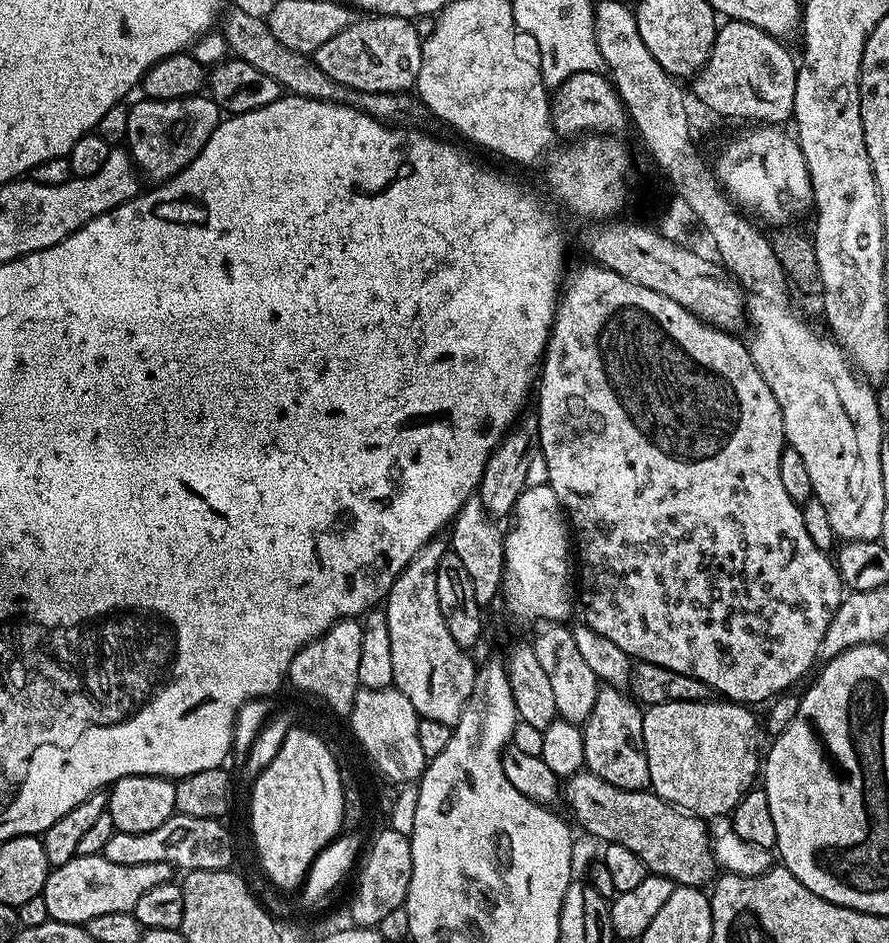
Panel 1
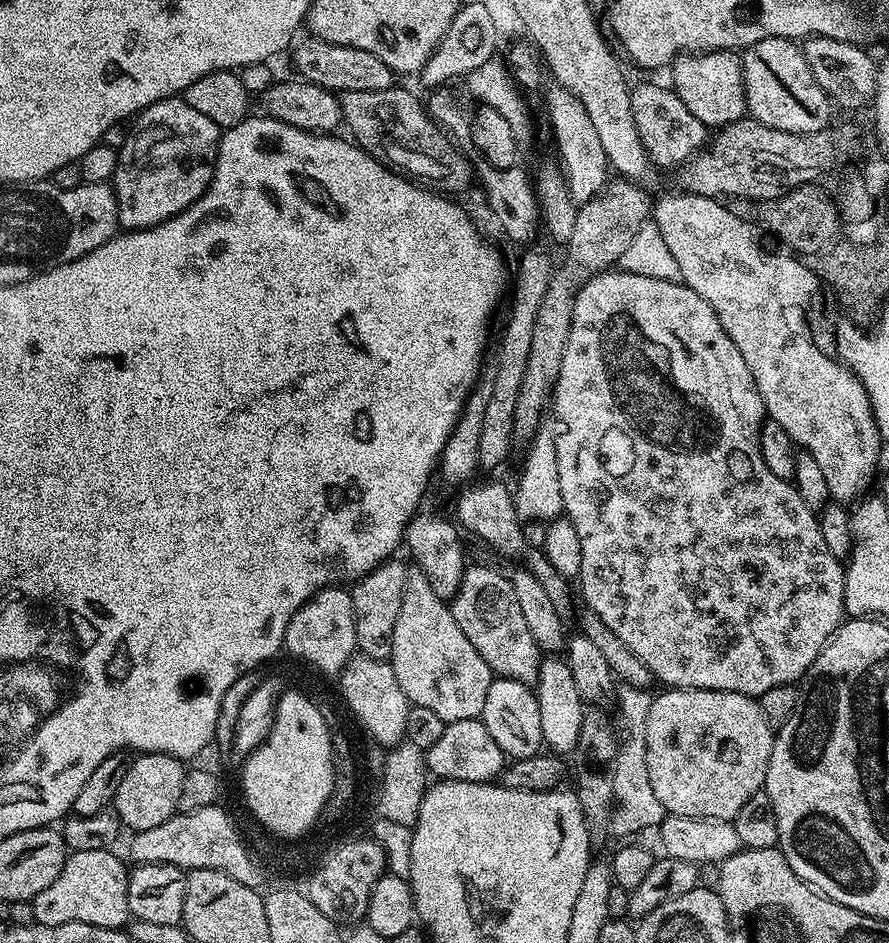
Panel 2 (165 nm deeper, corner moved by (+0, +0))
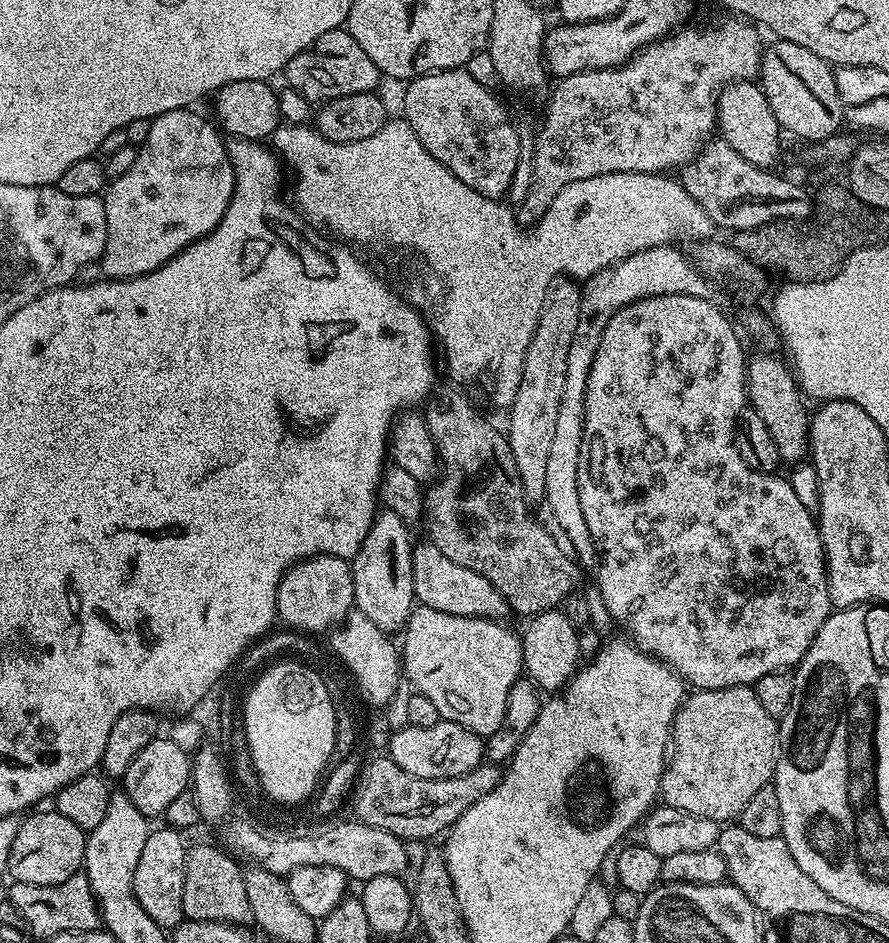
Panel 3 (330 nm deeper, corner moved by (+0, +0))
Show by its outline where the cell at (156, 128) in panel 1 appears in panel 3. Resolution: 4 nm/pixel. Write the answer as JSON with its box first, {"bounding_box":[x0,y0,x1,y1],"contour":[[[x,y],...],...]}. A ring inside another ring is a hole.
{"bounding_box":[98,108,236,280],"contour":[[[192,108],[170,110],[166,114],[157,116],[155,120],[147,125],[144,141],[139,144],[136,150],[134,166],[130,166],[130,170],[126,170],[126,174],[122,174],[122,178],[111,181],[103,193],[102,199],[106,210],[106,246],[98,261],[98,268],[104,271],[101,273],[109,280],[129,280],[135,276],[145,276],[154,270],[158,270],[166,262],[174,259],[183,248],[190,246],[195,240],[210,235],[216,229],[230,206],[235,189],[236,171],[232,168],[232,157],[227,154],[225,137],[222,135],[221,129],[211,119],[208,121],[206,117],[199,116],[196,110]]]}

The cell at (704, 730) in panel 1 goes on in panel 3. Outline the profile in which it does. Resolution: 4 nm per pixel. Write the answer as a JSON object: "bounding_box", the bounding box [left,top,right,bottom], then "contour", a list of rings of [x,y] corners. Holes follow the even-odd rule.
{"bounding_box":[660,686,778,822],"contour":[[[752,686],[696,690],[676,713],[670,744],[668,763],[664,766],[664,777],[660,783],[663,803],[686,814],[717,822],[732,822],[739,817],[742,806],[750,802],[755,792],[773,783],[778,755],[778,720],[766,712]]]}

